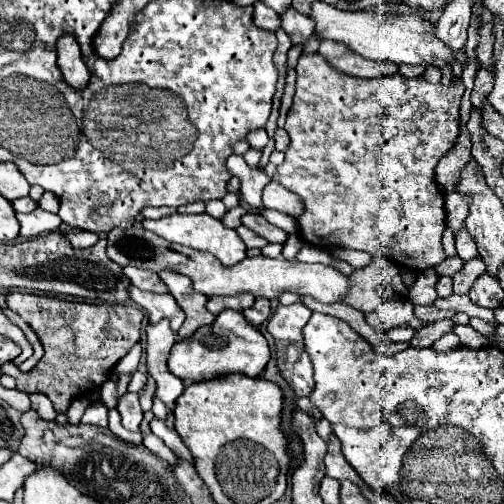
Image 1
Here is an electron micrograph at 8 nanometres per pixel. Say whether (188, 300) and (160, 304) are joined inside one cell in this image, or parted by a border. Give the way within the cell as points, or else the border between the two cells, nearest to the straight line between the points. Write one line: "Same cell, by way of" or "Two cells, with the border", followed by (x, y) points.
Two cells, with the border (170, 293), (186, 315), (177, 336)

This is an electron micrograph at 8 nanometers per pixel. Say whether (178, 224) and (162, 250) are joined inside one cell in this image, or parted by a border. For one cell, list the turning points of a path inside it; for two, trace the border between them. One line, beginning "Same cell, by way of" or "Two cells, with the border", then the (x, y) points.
Two cells, with the border (141, 225), (150, 232), (156, 233), (159, 237), (164, 237), (167, 241), (213, 254), (227, 267), (236, 265), (239, 261), (245, 259), (246, 256)

